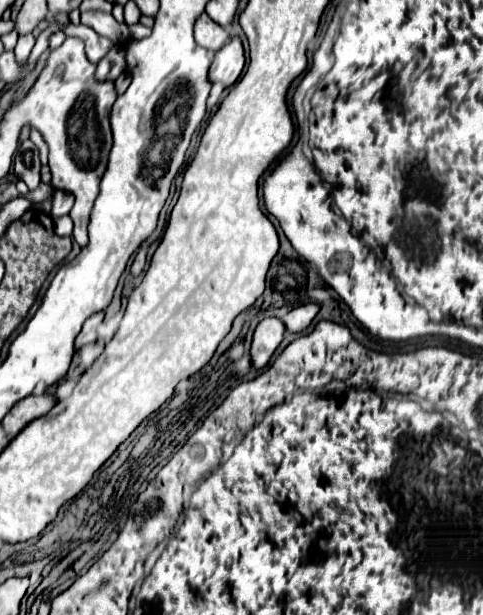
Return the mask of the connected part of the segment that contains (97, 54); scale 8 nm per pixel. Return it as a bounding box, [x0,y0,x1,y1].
[63,23,113,63]

